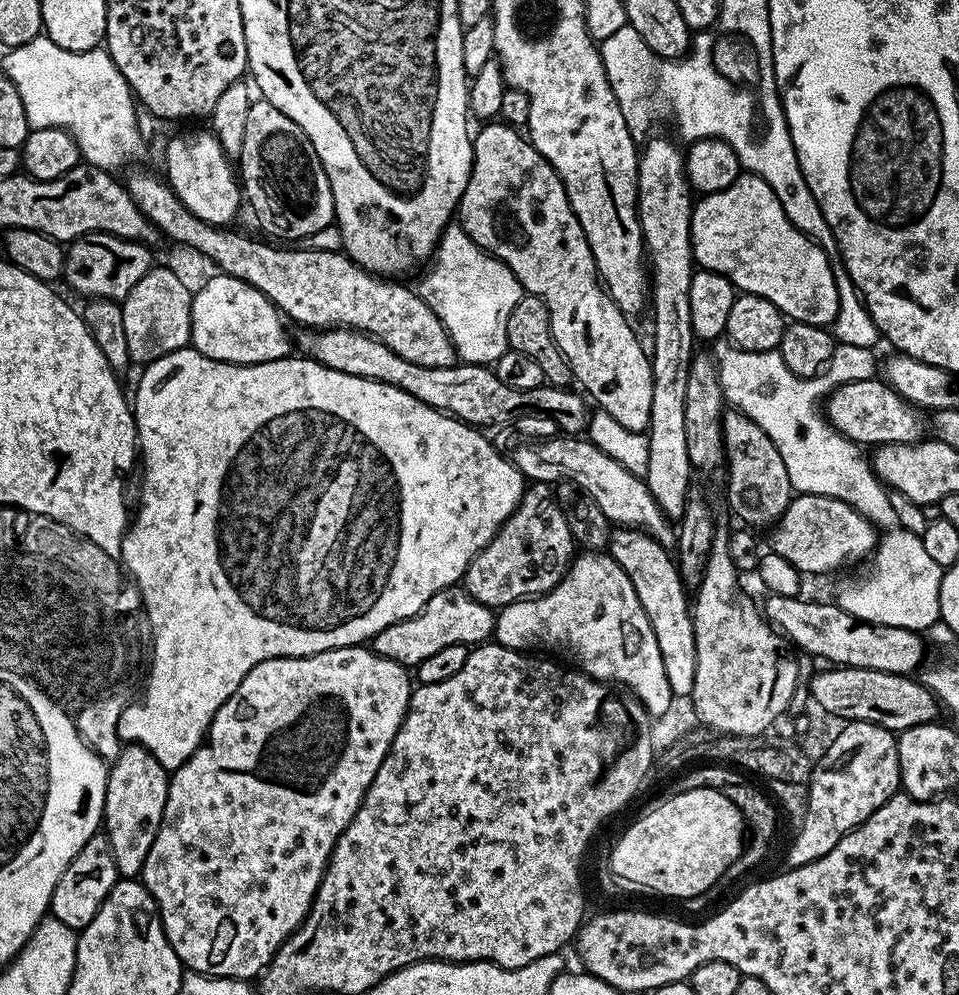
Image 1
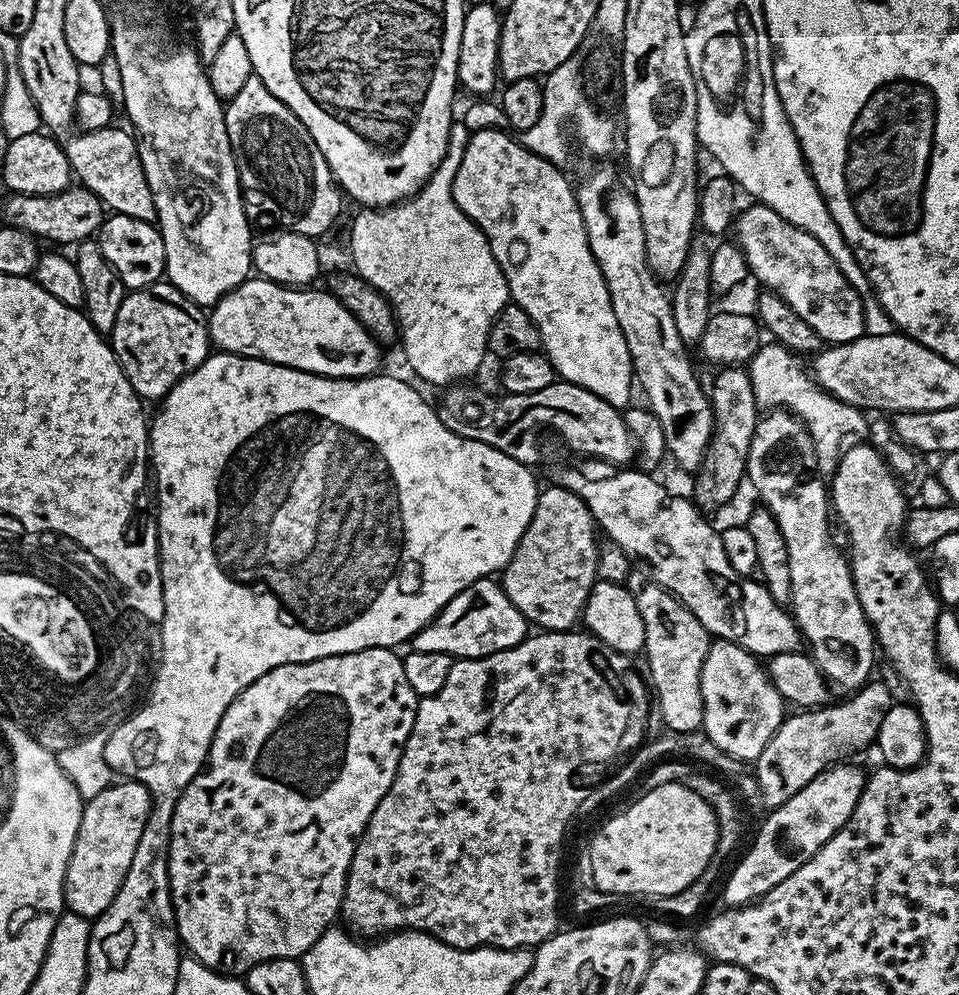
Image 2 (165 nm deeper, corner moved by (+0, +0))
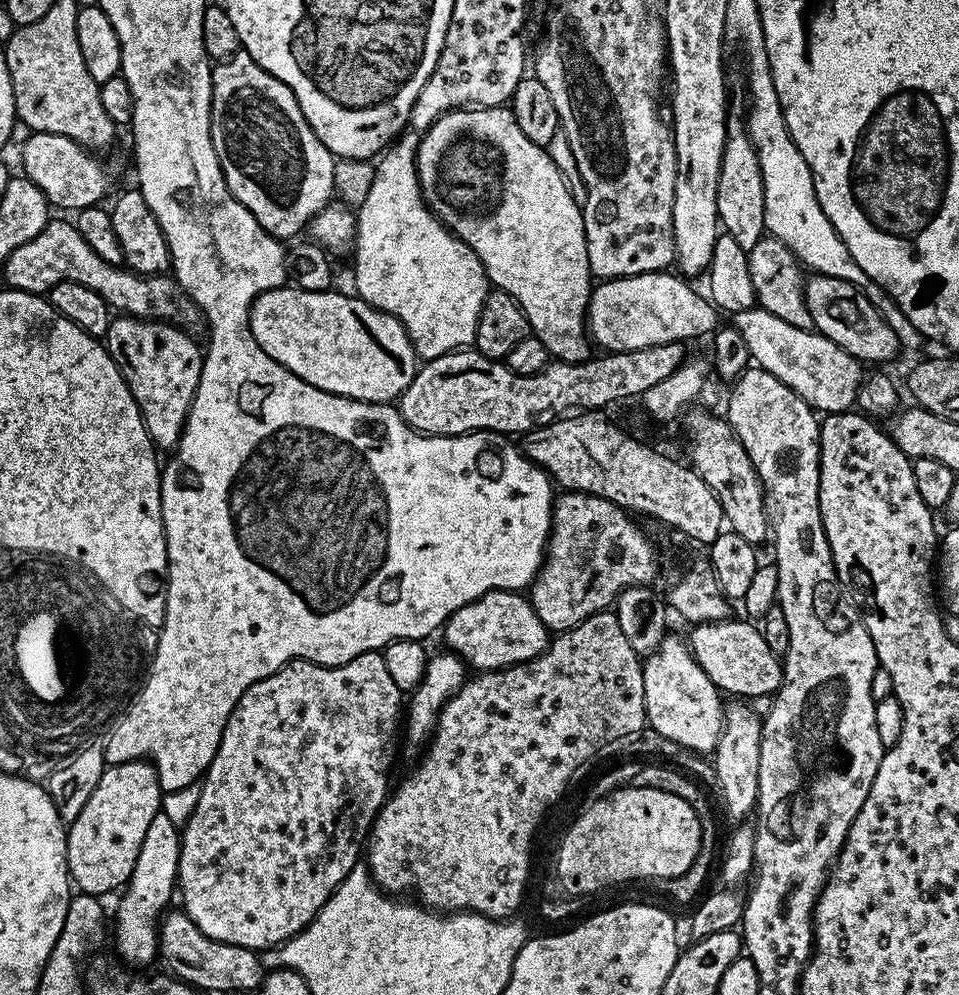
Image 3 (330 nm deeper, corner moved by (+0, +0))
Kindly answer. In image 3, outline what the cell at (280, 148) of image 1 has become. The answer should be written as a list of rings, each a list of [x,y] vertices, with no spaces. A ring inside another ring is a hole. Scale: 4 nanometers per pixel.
[[[235,52],[213,67],[210,134],[230,194],[234,194],[234,198],[242,202],[242,206],[246,206],[258,223],[277,240],[284,242],[287,236],[304,232],[312,219],[333,199],[336,160],[332,151],[316,137],[292,91],[278,78],[262,70],[248,52]]]

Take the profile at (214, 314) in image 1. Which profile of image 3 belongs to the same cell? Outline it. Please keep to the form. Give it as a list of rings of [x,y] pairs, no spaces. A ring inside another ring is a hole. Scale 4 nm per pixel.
[[[299,286],[288,287],[261,292],[252,304],[250,314],[254,338],[258,338],[258,346],[262,346],[262,350],[266,350],[274,362],[286,366],[286,370],[310,382],[310,386],[318,386],[318,390],[351,400],[386,404],[395,401],[408,389],[416,376],[418,357],[396,316],[372,308],[359,296],[343,297],[333,290],[311,292]]]

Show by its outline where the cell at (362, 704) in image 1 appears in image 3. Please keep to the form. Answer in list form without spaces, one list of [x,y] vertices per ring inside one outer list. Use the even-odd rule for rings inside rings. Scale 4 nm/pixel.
[[[379,651],[363,652],[361,656],[355,656],[350,662],[339,666],[325,666],[322,664],[313,664],[310,660],[292,660],[288,664],[284,664],[277,672],[270,674],[266,678],[262,678],[258,682],[254,682],[254,686],[250,686],[246,690],[246,694],[242,694],[242,698],[237,702],[236,709],[230,714],[230,718],[226,722],[226,730],[222,734],[222,742],[218,746],[218,750],[214,754],[212,764],[208,767],[208,771],[202,777],[202,783],[199,785],[200,797],[196,800],[196,805],[192,808],[192,813],[188,816],[188,821],[182,824],[180,833],[180,870],[178,873],[178,896],[184,899],[182,910],[194,922],[194,926],[198,926],[198,930],[202,930],[202,934],[206,934],[210,938],[214,938],[218,942],[226,942],[234,946],[242,946],[243,948],[251,948],[253,950],[272,950],[284,943],[285,940],[292,939],[300,933],[311,920],[319,914],[322,906],[334,894],[334,890],[343,880],[350,874],[352,868],[357,867],[359,858],[362,856],[362,849],[366,844],[366,837],[369,835],[372,822],[376,819],[377,812],[383,806],[386,797],[390,792],[390,783],[388,784],[388,771],[392,768],[392,759],[396,756],[396,731],[402,728],[402,693],[398,690],[398,686],[394,686],[394,682],[390,678],[389,672],[386,670],[386,662],[383,655]]]

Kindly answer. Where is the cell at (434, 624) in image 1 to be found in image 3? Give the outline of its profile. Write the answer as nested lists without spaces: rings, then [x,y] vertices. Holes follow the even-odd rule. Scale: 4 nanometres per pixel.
[[[487,592],[478,599],[471,600],[449,616],[442,635],[448,643],[445,644],[447,651],[455,652],[469,669],[476,668],[472,670],[480,672],[497,672],[500,668],[512,668],[515,664],[533,660],[536,656],[541,656],[550,643],[549,630],[532,608],[531,599],[520,592]]]

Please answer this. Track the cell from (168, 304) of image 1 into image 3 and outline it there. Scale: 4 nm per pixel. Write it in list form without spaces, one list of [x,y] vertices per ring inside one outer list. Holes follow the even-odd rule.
[[[120,314],[113,319],[108,328],[106,347],[112,355],[112,361],[118,366],[134,402],[144,419],[144,425],[148,431],[148,437],[157,449],[175,449],[180,435],[184,433],[184,423],[188,417],[188,411],[192,405],[192,399],[196,393],[196,387],[202,374],[204,365],[204,352],[191,340],[185,329],[162,320],[142,320],[138,316]]]

